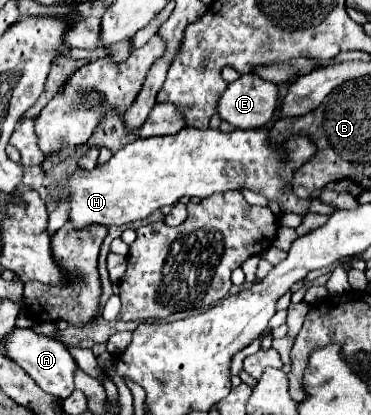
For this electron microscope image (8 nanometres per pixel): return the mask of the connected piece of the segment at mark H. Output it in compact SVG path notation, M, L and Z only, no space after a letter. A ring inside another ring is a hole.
M182 128L178 134L172 136L154 136L154 138L136 138L134 142L126 144L118 152L112 154L112 158L104 164L98 164L94 170L76 170L68 178L60 180L50 188L50 194L56 202L70 202L68 210L68 222L74 226L74 230L84 230L92 224L102 226L124 226L130 222L138 222L148 218L152 212L172 206L178 202L180 196L198 196L206 198L214 192L224 190L240 190L250 188L266 198L278 200L284 186L290 186L292 172L300 162L306 162L316 148L308 138L288 138L288 142L276 150L274 146L268 146L268 130L234 130L230 134L224 134L220 130L196 130L196 128ZM286 154L286 162L280 160L280 156Z

